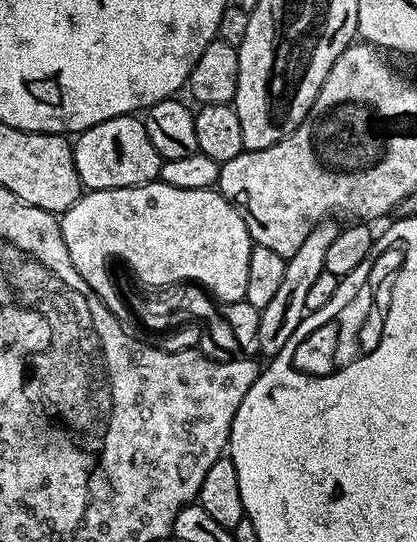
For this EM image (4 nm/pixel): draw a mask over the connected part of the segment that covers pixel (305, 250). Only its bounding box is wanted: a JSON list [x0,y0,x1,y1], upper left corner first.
[256,222,340,357]

